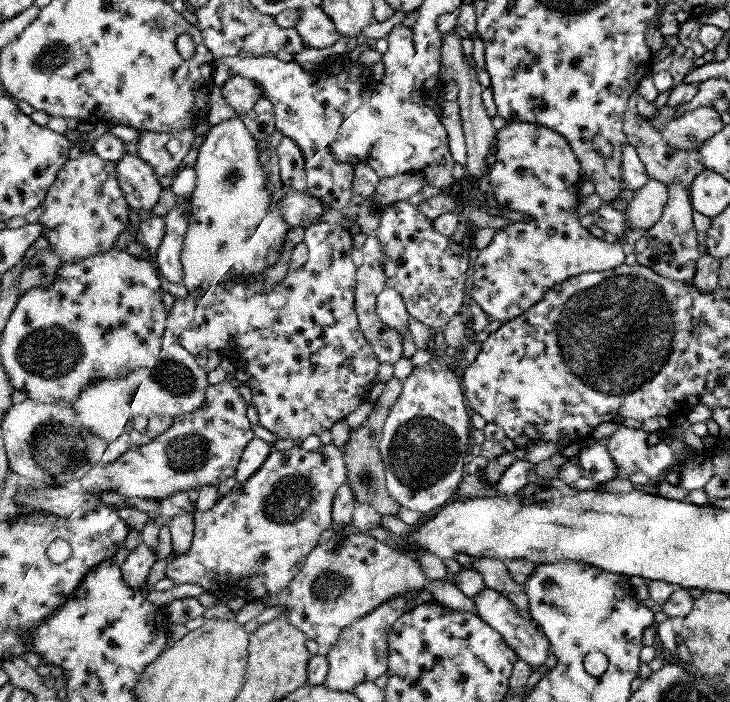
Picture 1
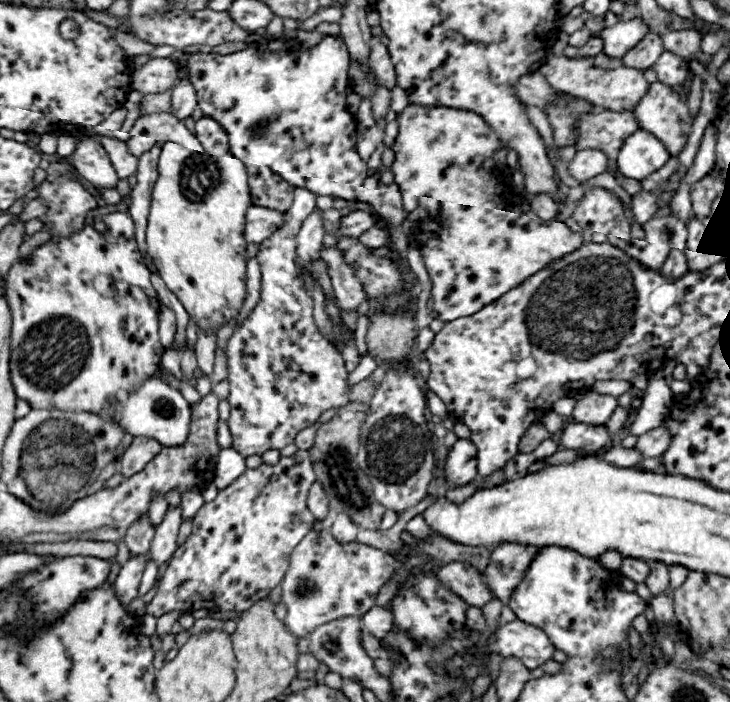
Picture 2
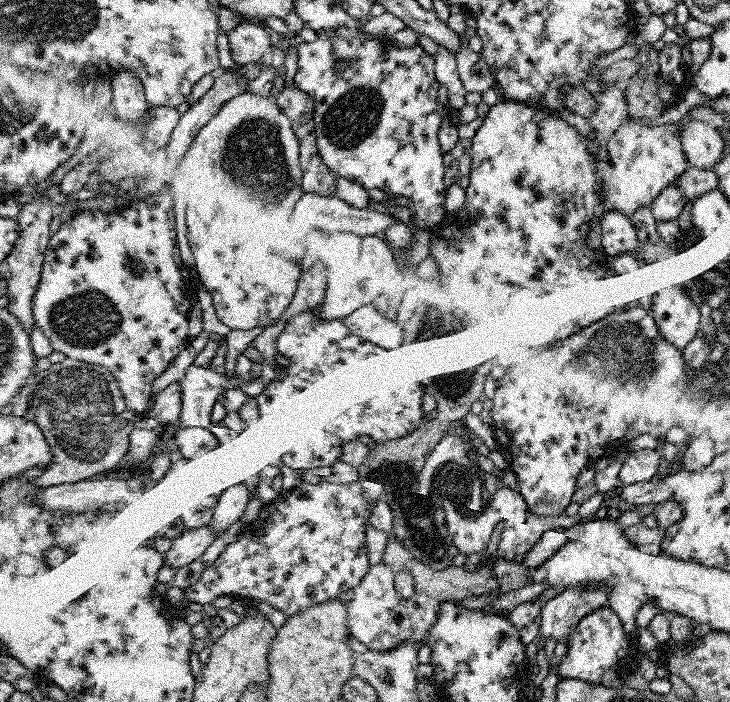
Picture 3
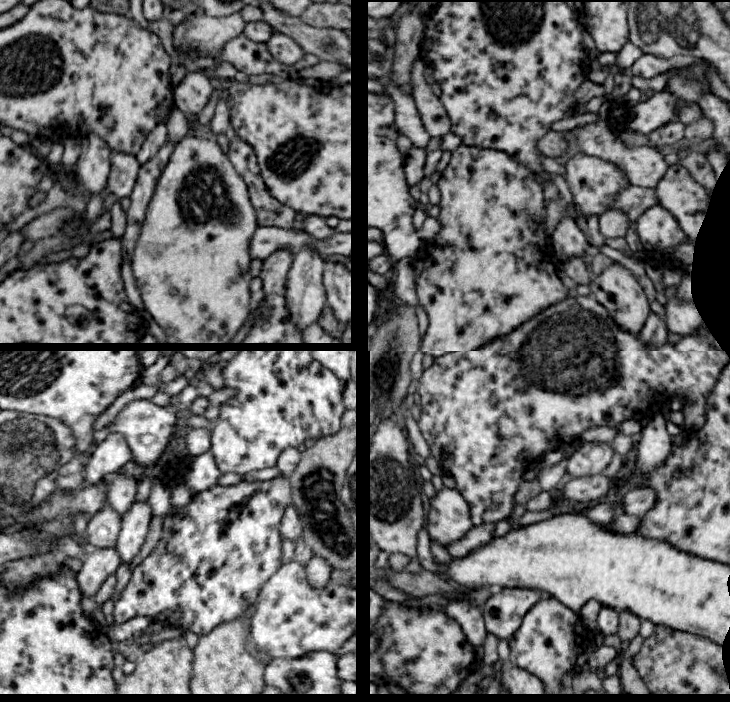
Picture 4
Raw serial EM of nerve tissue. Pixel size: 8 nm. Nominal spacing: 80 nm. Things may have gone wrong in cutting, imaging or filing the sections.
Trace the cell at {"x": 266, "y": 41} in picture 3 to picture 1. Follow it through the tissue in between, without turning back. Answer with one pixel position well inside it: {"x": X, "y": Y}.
{"x": 241, "y": 92}

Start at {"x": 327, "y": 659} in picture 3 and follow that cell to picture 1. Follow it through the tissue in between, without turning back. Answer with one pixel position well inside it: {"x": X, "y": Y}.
{"x": 278, "y": 656}

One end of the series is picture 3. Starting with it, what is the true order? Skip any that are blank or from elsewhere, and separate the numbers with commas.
3, 4, 2, 1

